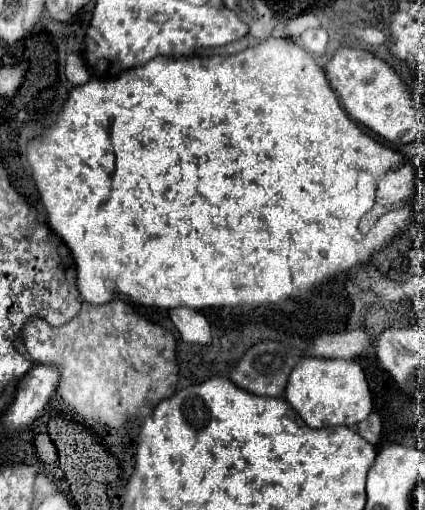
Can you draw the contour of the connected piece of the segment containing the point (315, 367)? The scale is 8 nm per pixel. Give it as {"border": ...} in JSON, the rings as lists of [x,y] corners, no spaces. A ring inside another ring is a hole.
{"border":[[[321,357],[301,359],[295,365],[295,371],[291,371],[289,375],[283,397],[299,413],[299,417],[313,429],[329,425],[355,427],[355,423],[369,417],[373,407],[363,369],[355,361],[345,359],[321,359]]]}

